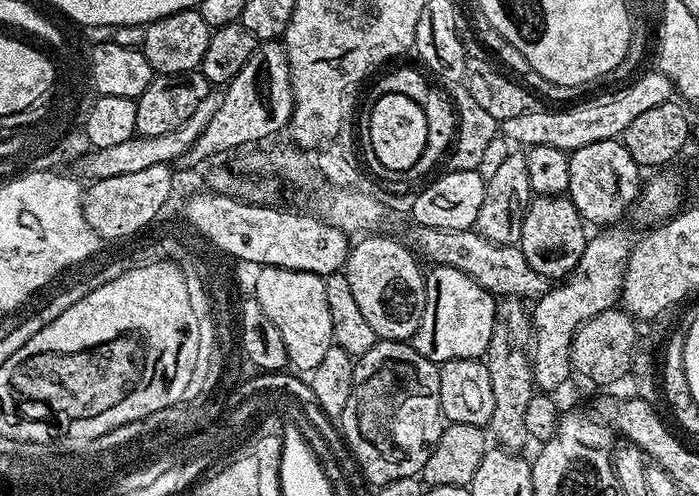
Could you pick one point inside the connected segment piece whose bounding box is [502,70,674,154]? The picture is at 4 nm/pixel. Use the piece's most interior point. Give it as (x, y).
(568, 129)

